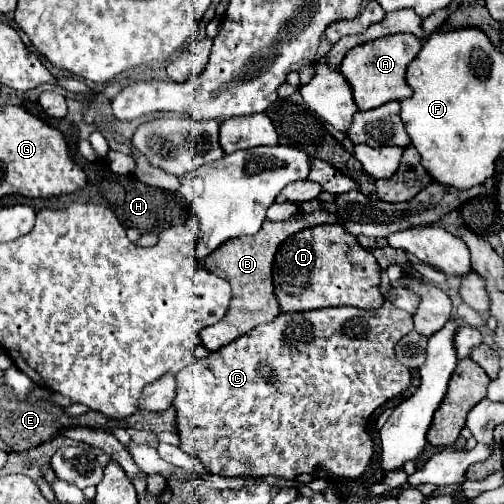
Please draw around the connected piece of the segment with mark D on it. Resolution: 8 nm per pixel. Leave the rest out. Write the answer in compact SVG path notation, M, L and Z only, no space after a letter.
M342 224L304 228L284 240L274 258L274 292L282 312L318 310L326 306L370 310L384 304L380 292L380 264L352 234L344 232Z

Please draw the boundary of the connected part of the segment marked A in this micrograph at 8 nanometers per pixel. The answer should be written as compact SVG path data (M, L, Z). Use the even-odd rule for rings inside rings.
M390 34L374 42L366 42L352 48L344 56L340 70L352 86L352 96L354 96L354 102L358 104L358 110L372 110L390 100L410 98L412 88L406 82L406 68L420 52L420 48L422 48L420 38L412 34Z

